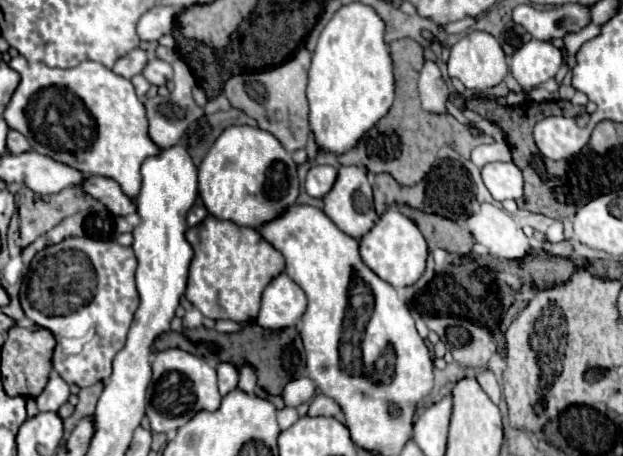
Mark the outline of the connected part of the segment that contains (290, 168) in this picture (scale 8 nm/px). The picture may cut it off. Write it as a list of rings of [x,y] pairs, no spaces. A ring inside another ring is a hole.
[[[228,126],[198,168],[198,190],[208,212],[218,220],[258,228],[276,218],[298,198],[296,162],[276,136],[256,126]]]

